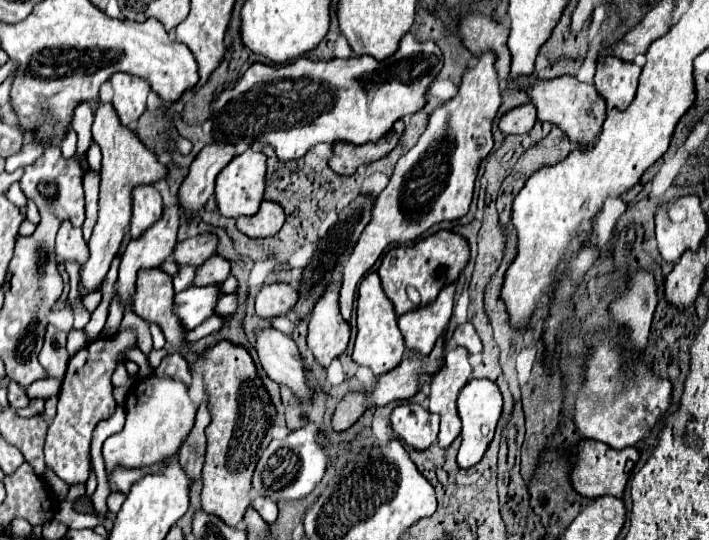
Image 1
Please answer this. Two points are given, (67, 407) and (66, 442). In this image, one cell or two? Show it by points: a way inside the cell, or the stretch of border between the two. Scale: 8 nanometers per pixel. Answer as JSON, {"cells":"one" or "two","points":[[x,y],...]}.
{"cells":"one","points":[[64,425]]}

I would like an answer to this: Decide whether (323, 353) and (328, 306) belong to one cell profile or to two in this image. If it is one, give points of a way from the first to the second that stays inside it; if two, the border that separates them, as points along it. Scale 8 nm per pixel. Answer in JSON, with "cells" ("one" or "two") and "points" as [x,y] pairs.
{"cells":"one","points":[[327,350]]}

